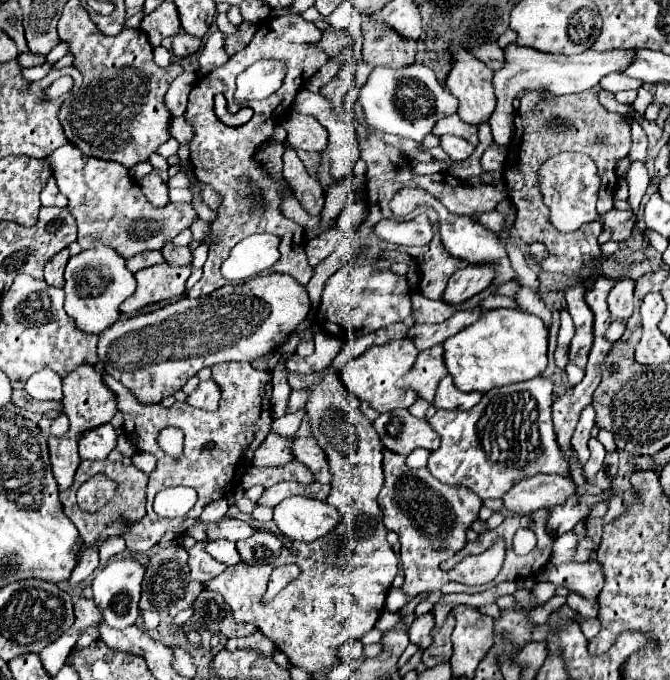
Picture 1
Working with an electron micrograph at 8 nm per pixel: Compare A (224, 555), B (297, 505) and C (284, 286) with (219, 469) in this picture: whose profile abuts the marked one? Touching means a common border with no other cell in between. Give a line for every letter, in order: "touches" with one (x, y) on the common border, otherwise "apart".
A: apart
B: apart
C: touches (128, 389)

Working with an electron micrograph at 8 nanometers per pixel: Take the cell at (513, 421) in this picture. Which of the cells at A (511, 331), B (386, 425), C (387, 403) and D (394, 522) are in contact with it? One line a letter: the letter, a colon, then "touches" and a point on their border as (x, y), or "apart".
A: touches (512, 383)
B: touches (436, 435)
C: apart
D: touches (453, 485)

